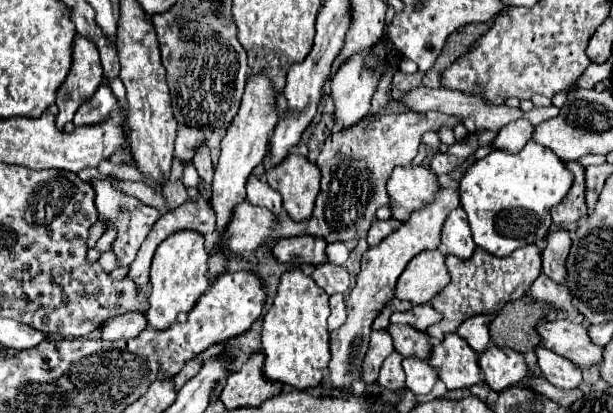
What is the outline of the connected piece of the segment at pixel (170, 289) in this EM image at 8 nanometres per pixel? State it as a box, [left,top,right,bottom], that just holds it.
[146,230,208,330]

